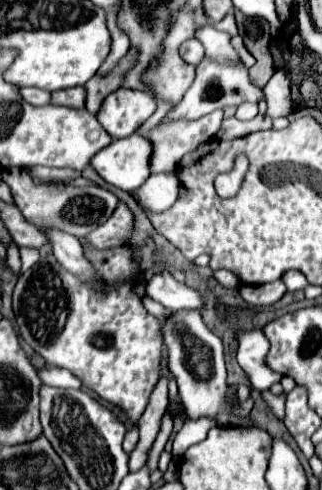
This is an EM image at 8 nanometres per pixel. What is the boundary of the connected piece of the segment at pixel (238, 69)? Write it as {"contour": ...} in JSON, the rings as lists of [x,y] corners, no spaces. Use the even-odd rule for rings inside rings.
{"contour":[[[203,59],[197,65],[197,77],[195,77],[193,85],[183,95],[179,105],[175,109],[171,109],[167,119],[169,121],[199,119],[199,117],[203,117],[203,115],[207,115],[207,113],[211,113],[215,109],[223,109],[223,107],[229,107],[229,105],[237,107],[243,101],[259,101],[259,99],[263,99],[263,91],[249,81],[247,67],[243,67],[243,65],[219,65],[219,63]]]}

